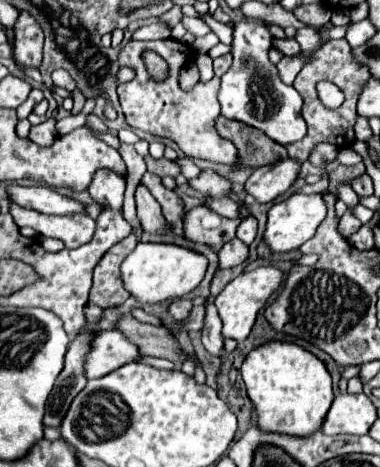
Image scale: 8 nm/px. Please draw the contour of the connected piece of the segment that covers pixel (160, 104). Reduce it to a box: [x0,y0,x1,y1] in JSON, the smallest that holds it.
[118,38,238,164]

